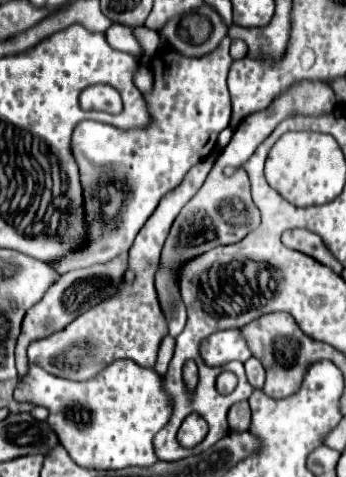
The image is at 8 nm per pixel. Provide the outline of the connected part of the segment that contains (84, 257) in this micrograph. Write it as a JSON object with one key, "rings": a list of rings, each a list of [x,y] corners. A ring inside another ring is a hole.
{"rings":[[[227,35],[213,49],[213,53],[203,57],[185,57],[171,45],[161,45],[157,49],[157,53],[149,61],[149,69],[153,73],[153,89],[143,95],[151,117],[147,127],[123,131],[99,121],[81,121],[75,127],[71,139],[71,151],[79,165],[79,175],[83,185],[83,215],[87,225],[87,237],[81,249],[67,253],[65,257],[61,257],[51,265],[57,275],[81,267],[91,267],[95,263],[107,263],[113,257],[127,253],[133,245],[135,235],[159,205],[159,199],[167,191],[175,189],[195,163],[207,159],[207,155],[213,153],[213,149],[217,147],[217,135],[229,125],[229,117],[231,117],[227,73],[233,59],[229,55],[229,43],[231,39]]]}

